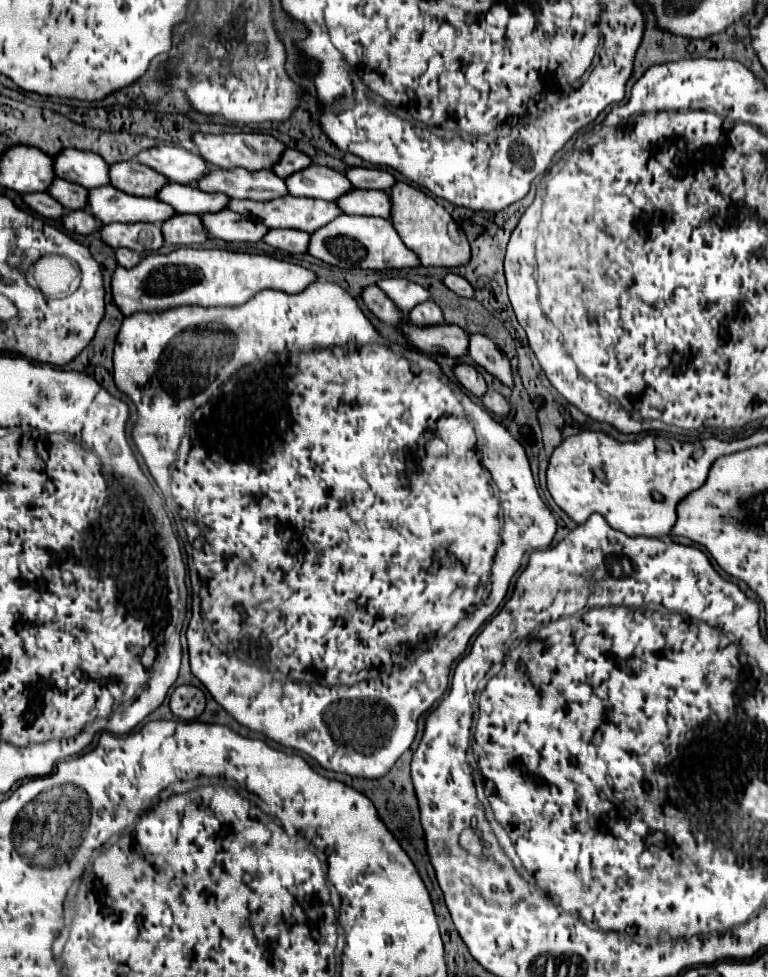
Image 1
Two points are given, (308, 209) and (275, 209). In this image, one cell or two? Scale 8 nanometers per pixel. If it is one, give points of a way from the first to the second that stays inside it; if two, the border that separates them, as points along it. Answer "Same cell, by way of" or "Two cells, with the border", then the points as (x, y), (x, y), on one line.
Same cell, by way of (290, 218)

